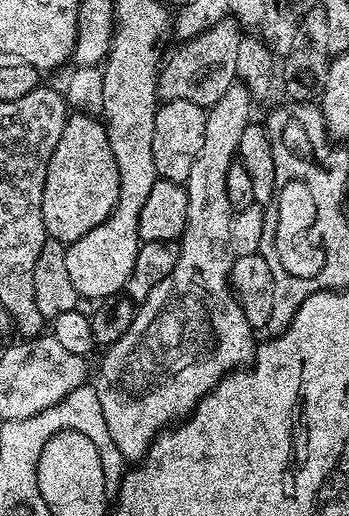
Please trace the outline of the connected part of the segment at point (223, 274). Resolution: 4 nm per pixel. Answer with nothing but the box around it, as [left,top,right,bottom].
[94,85,258,461]

